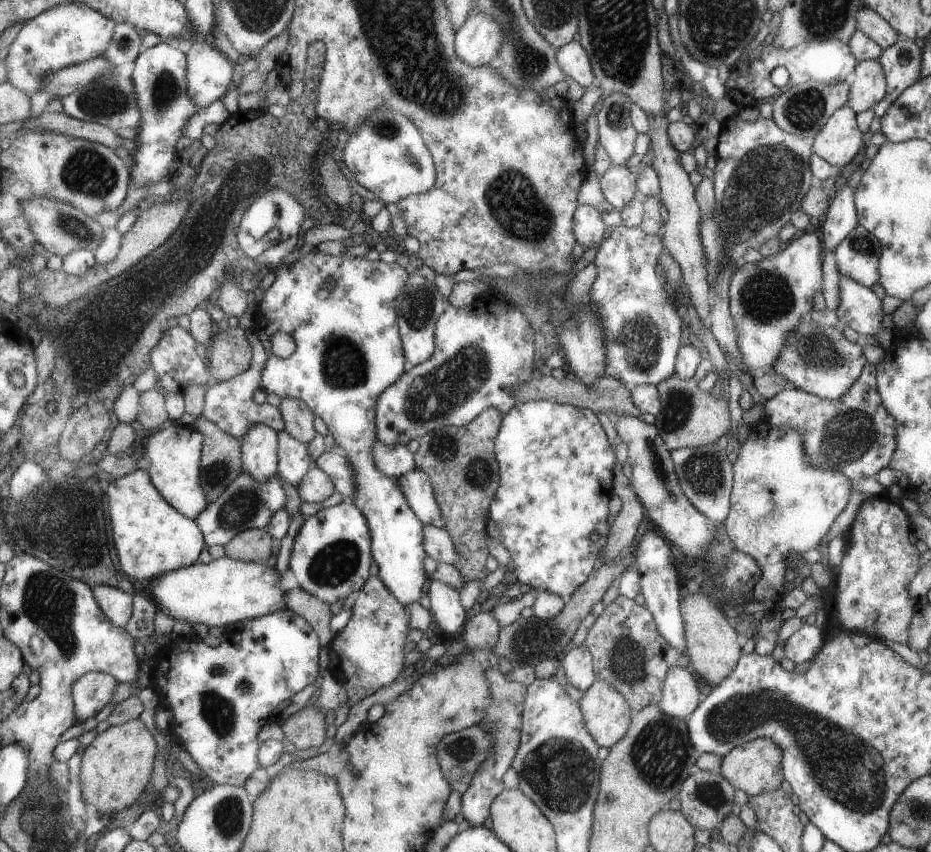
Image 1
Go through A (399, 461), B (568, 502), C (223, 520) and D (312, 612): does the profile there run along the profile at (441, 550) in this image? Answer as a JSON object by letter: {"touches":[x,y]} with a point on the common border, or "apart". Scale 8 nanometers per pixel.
{"A":"apart","B":"apart","C":"apart","D":"apart"}

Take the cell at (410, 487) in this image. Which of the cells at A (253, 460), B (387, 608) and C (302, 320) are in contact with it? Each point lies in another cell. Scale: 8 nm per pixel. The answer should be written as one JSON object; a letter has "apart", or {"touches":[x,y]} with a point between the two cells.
{"A":"apart","B":"apart","C":{"touches":[408,503]}}

